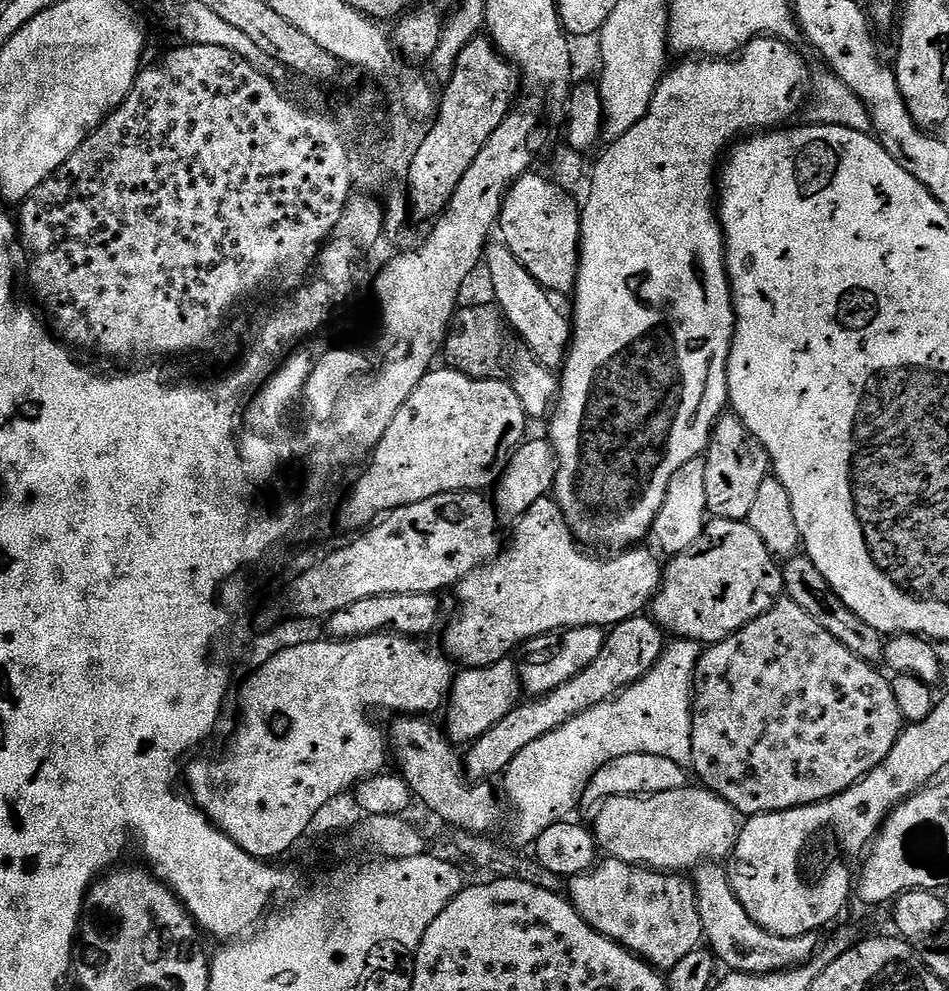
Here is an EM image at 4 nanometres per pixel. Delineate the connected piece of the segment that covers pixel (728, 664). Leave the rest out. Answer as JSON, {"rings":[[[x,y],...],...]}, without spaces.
{"rings":[[[782,598],[762,618],[754,618],[742,630],[730,634],[722,642],[705,647],[696,663],[696,678],[692,693],[692,763],[691,771],[701,785],[708,791],[721,796],[724,801],[735,808],[741,817],[760,816],[763,812],[781,812],[791,808],[801,808],[807,804],[817,804],[823,800],[834,798],[850,786],[854,786],[864,776],[870,774],[894,750],[894,742],[898,742],[900,733],[906,727],[902,710],[898,710],[898,702],[894,698],[892,681],[880,673],[881,669],[874,664],[868,664],[858,654],[846,650],[834,634],[822,630],[802,606],[793,600]]]}

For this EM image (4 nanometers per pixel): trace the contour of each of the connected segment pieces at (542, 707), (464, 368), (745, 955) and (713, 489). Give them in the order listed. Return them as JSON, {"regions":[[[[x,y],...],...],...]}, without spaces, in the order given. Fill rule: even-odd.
{"regions":[[[[641,614],[615,625],[605,635],[602,654],[598,654],[598,658],[594,658],[594,662],[587,664],[578,675],[549,692],[547,696],[528,698],[517,703],[512,712],[502,718],[502,722],[490,726],[486,734],[467,745],[462,763],[468,779],[473,782],[488,782],[493,779],[491,776],[499,777],[510,766],[510,762],[514,762],[518,753],[530,746],[530,742],[536,742],[538,738],[542,738],[550,730],[556,730],[580,712],[590,710],[604,700],[611,700],[616,693],[638,683],[658,662],[665,647],[664,629],[647,615]]],[[[472,304],[469,308],[457,307],[452,323],[448,325],[448,337],[444,340],[442,360],[447,367],[466,374],[475,380],[507,381],[512,367],[514,344],[508,341],[510,328],[498,307],[488,304]]],[[[720,862],[699,864],[690,879],[696,890],[698,918],[702,918],[702,930],[707,947],[728,972],[766,974],[784,972],[797,964],[806,964],[816,955],[822,940],[817,933],[807,932],[801,936],[770,934],[758,922],[750,918],[730,886],[727,867]]],[[[735,414],[721,415],[712,429],[712,439],[703,455],[706,466],[706,508],[718,520],[747,521],[758,486],[769,479],[770,461],[758,438],[746,430]]]]}

